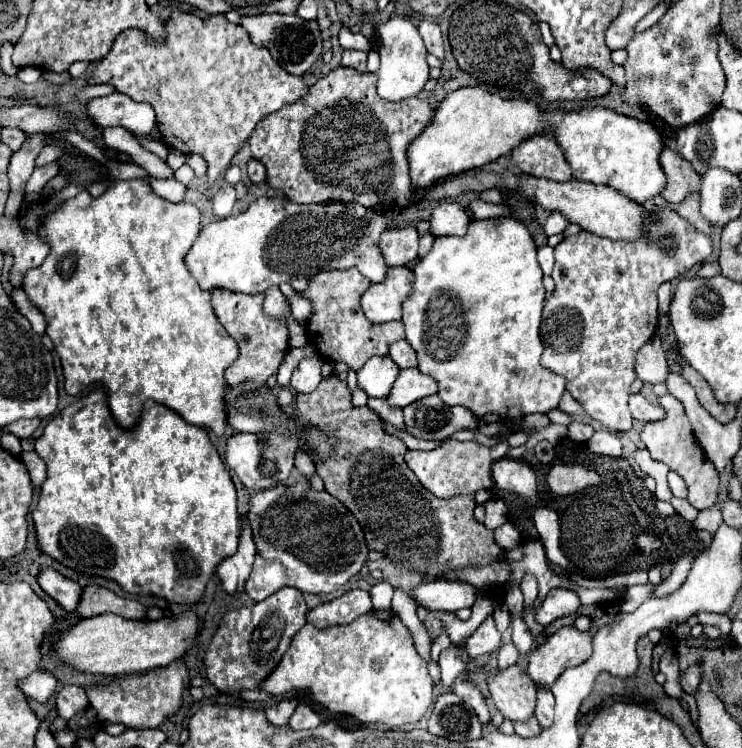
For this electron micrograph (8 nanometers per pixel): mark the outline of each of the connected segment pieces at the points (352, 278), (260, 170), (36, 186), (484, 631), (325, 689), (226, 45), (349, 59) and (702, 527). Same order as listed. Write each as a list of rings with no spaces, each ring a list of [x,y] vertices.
[[[356,269],[316,273],[316,277],[308,279],[308,289],[302,291],[304,297],[312,301],[312,315],[306,321],[306,331],[310,343],[316,347],[322,359],[342,361],[358,371],[370,357],[386,355],[392,343],[404,339],[402,321],[376,325],[364,317],[360,309],[360,297],[368,285],[370,281]]]
[[[254,159],[248,163],[248,175],[250,175],[250,181],[252,181],[254,185],[266,183],[266,169],[262,167],[262,163],[258,163],[258,161],[254,161]]]
[[[50,163],[50,165],[34,169],[34,173],[30,175],[30,181],[26,181],[26,185],[24,185],[24,197],[32,195],[32,193],[42,193],[44,185],[56,175],[58,175],[58,163]]]
[[[488,617],[468,639],[466,651],[470,657],[482,657],[500,647],[500,631],[496,629],[492,617]]]
[[[392,609],[372,611],[348,625],[332,625],[330,629],[304,625],[276,673],[260,689],[278,697],[290,691],[308,691],[332,715],[352,715],[362,725],[418,723],[434,703],[428,665],[418,655],[410,629]]]
[[[176,9],[172,17],[166,21],[166,29],[168,39],[160,45],[148,43],[144,33],[136,29],[120,33],[112,51],[90,73],[88,83],[106,83],[112,85],[116,91],[132,97],[134,101],[150,103],[156,111],[156,125],[162,133],[164,145],[184,155],[204,157],[208,165],[206,183],[214,185],[218,177],[230,167],[232,157],[248,141],[256,123],[266,115],[278,111],[282,105],[298,101],[298,97],[308,93],[308,85],[302,77],[294,77],[288,71],[284,71],[272,59],[268,49],[252,45],[246,29],[230,23],[224,15],[210,15],[208,19],[200,19],[194,13]]]
[[[345,49],[342,53],[342,67],[352,67],[358,73],[367,72],[367,57],[366,51]]]
[[[710,507],[710,509],[704,509],[698,513],[696,521],[694,521],[694,527],[698,531],[706,531],[714,537],[716,529],[722,525],[722,513],[720,513],[720,507]]]

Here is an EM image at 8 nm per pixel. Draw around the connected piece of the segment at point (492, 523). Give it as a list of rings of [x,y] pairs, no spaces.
[[[492,497],[484,507],[486,507],[486,519],[484,519],[484,525],[486,525],[490,531],[494,531],[496,527],[500,527],[500,525],[506,523],[508,507],[506,507],[506,503],[504,503],[502,499]]]

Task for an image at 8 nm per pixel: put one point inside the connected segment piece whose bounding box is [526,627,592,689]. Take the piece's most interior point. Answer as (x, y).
(567, 647)

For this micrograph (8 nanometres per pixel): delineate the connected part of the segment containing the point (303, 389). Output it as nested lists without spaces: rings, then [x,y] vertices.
[[[320,357],[302,359],[300,365],[296,367],[294,375],[292,375],[290,387],[292,387],[296,393],[312,393],[312,391],[318,387],[318,383],[322,381],[320,367],[322,367],[322,359],[320,359]]]

